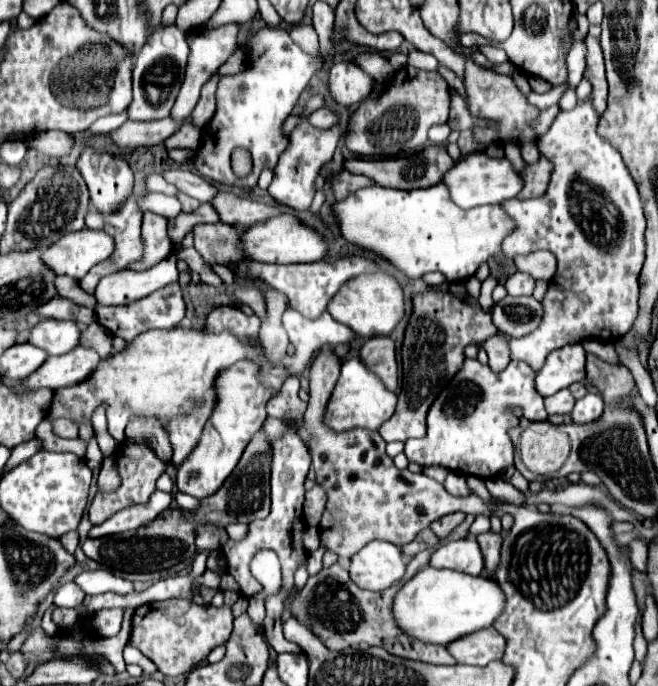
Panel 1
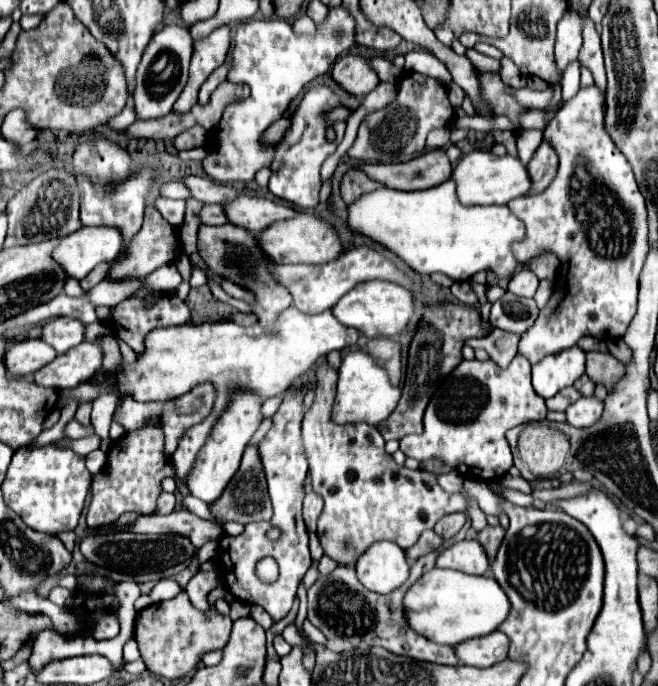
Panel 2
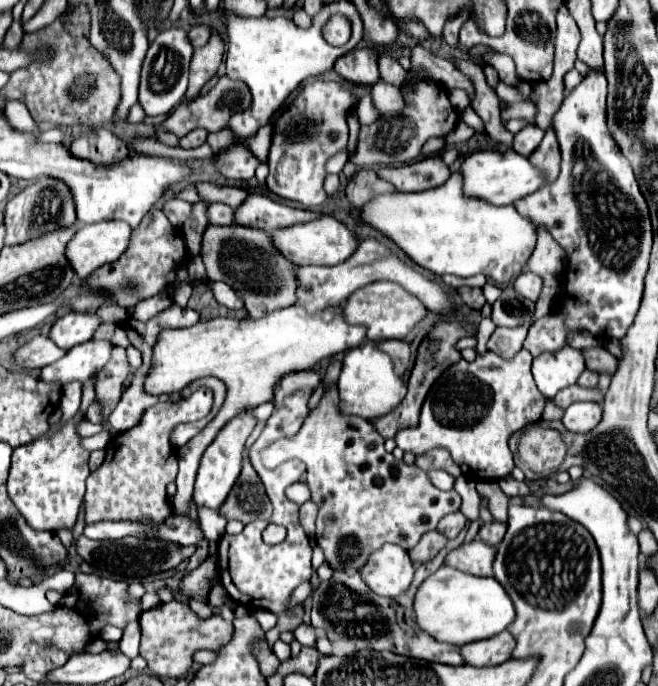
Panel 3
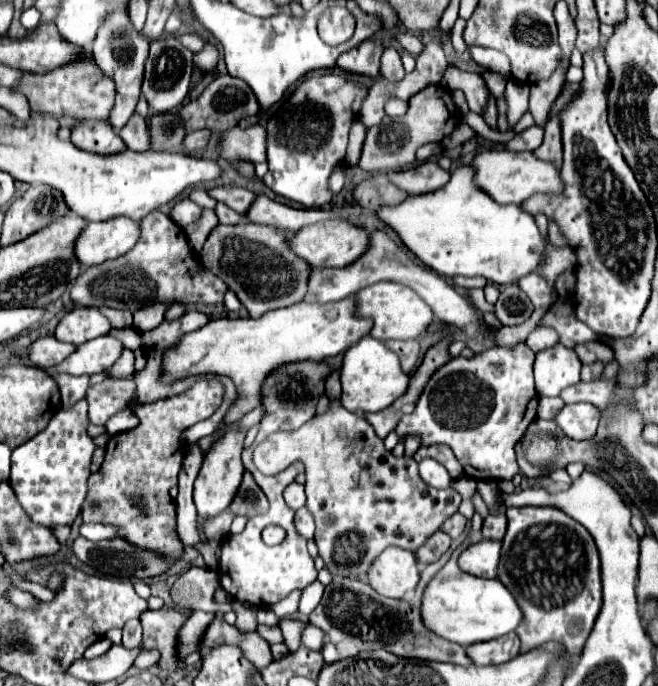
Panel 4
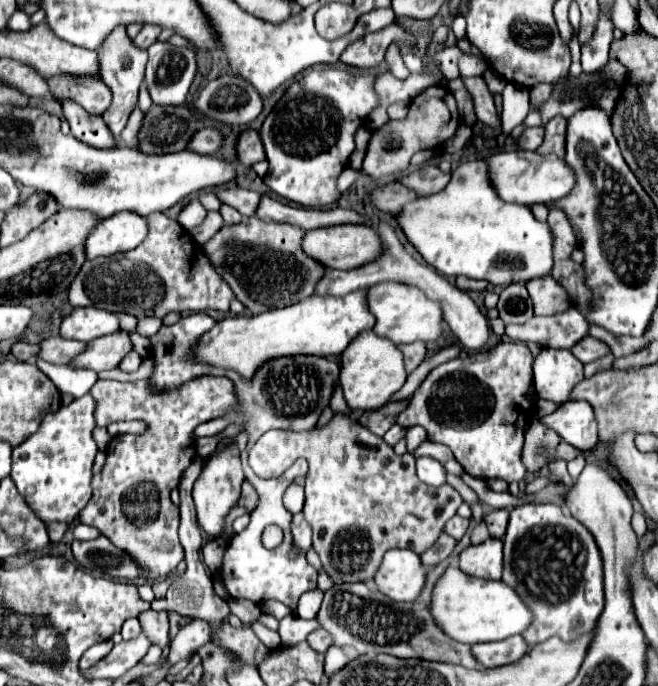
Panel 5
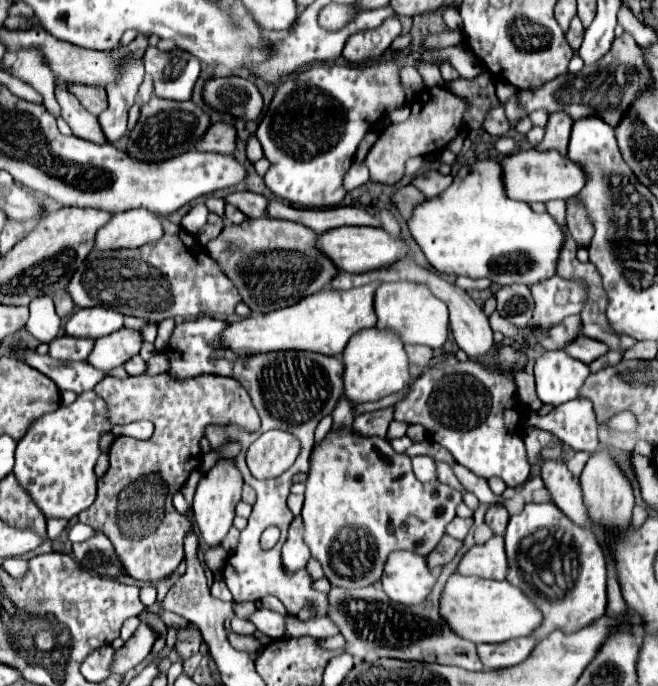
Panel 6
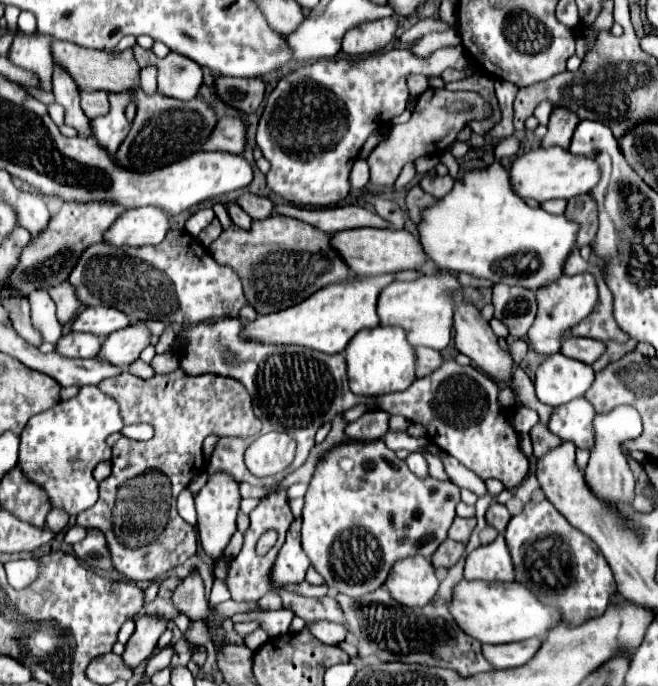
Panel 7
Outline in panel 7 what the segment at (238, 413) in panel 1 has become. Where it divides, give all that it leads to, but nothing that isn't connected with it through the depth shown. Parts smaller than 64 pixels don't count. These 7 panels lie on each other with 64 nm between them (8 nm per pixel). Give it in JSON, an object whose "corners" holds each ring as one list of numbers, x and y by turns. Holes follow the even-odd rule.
{"corners":[[218,472,208,478,208,484,194,496,194,500,196,500,196,512,198,512,196,530,198,530,202,552,216,562,224,556,224,550,236,532,236,512,240,506,238,482,234,482,230,476,226,476,222,472]]}

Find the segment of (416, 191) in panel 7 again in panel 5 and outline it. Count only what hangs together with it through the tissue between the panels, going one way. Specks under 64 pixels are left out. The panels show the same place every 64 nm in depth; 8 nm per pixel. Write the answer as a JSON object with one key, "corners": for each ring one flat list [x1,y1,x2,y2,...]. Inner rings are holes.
{"corners":[[392,182,392,184,388,184,386,188,376,190,376,192,372,194,372,202,374,202,380,210,388,210,388,212,394,212,394,214,400,214,402,208,404,208,408,202,416,200,416,198,418,198,416,192,412,192,410,188,406,188,406,186,400,184,400,182]]}

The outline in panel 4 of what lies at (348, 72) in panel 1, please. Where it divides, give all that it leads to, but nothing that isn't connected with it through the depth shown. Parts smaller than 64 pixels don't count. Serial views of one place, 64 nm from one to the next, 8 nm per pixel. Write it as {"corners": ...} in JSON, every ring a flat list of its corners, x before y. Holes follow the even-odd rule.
{"corners":[[370,38,364,40,360,46,344,52,336,66,348,72,356,72,356,74,366,74,366,76,378,76,380,72,380,56,384,52,384,44,380,38]]}

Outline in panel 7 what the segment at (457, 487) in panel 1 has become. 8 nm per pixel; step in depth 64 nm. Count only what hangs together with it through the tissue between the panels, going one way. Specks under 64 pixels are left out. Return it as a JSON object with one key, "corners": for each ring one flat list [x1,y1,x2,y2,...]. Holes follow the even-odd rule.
{"corners":[[410,454,406,458,406,466,416,474,416,476,428,476,428,468,426,468,426,460,422,454]]}

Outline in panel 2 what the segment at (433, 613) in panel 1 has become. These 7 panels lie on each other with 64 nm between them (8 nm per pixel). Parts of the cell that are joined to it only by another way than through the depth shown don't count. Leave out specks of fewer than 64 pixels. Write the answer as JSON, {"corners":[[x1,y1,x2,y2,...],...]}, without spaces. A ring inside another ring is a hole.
{"corners":[[444,568,426,572,404,596,404,606,412,630,448,646,498,630,510,614,510,600,492,576,470,576,460,570]]}

